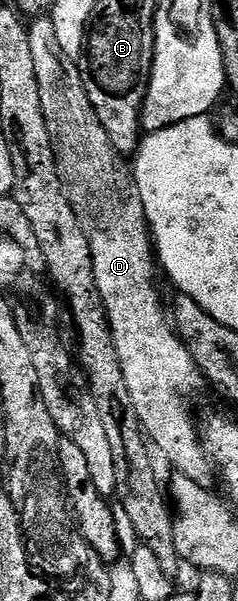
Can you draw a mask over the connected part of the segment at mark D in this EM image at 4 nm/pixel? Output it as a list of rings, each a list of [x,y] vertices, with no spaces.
[[[47,16],[34,17],[28,23],[28,28],[31,56],[35,59],[35,76],[39,79],[39,101],[43,103],[47,132],[51,132],[51,148],[55,152],[59,180],[75,212],[75,220],[79,220],[79,228],[83,228],[83,236],[87,236],[87,244],[91,248],[95,285],[99,288],[99,296],[107,312],[115,356],[119,356],[119,368],[122,369],[123,380],[127,380],[127,392],[131,392],[131,404],[137,413],[137,421],[144,437],[154,447],[157,445],[161,449],[162,456],[177,469],[180,477],[195,480],[195,484],[206,488],[212,487],[215,470],[199,437],[199,426],[193,423],[193,414],[189,411],[189,397],[196,390],[206,389],[207,383],[191,352],[174,330],[166,307],[165,310],[161,307],[161,298],[153,283],[155,243],[143,200],[137,195],[137,182],[133,179],[130,163],[115,149],[111,140],[107,140],[107,132],[103,132],[103,124],[99,124],[99,116],[95,116],[95,108],[91,108],[91,100],[87,100],[87,88],[83,88],[81,71],[59,48],[59,40],[55,40],[55,28],[47,24]]]

